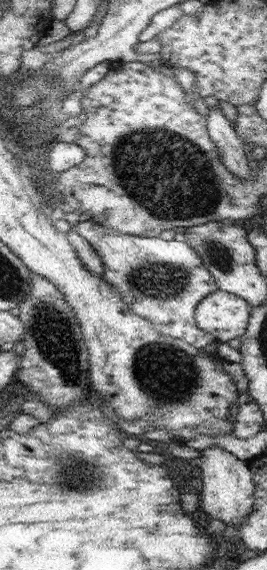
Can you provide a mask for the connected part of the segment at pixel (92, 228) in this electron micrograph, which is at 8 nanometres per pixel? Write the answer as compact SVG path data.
M91 219L75 221L75 229L100 256L105 270L103 277L119 290L131 311L151 323L159 333L183 339L200 350L215 341L213 335L199 328L195 309L218 287L211 271L187 241L123 234Z

